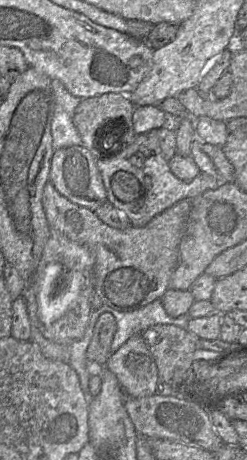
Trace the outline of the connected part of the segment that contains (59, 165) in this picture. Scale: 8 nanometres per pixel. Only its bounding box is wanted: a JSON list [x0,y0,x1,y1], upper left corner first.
[49,145,108,211]

